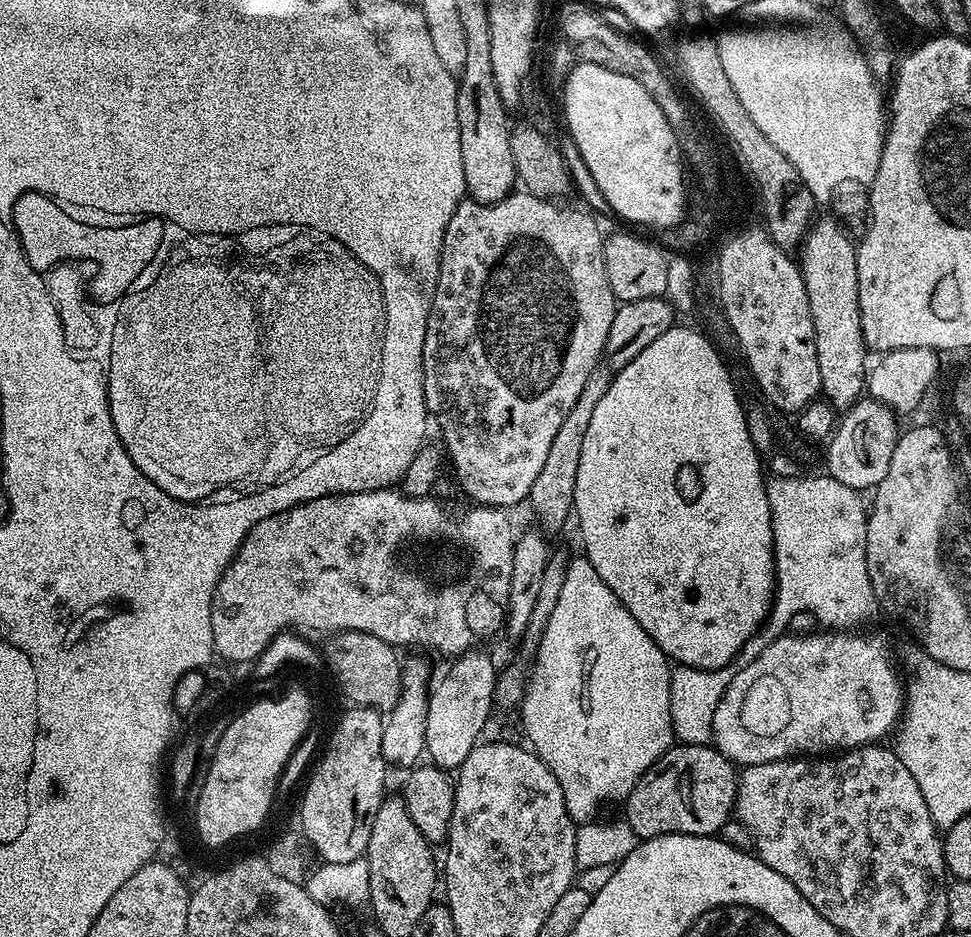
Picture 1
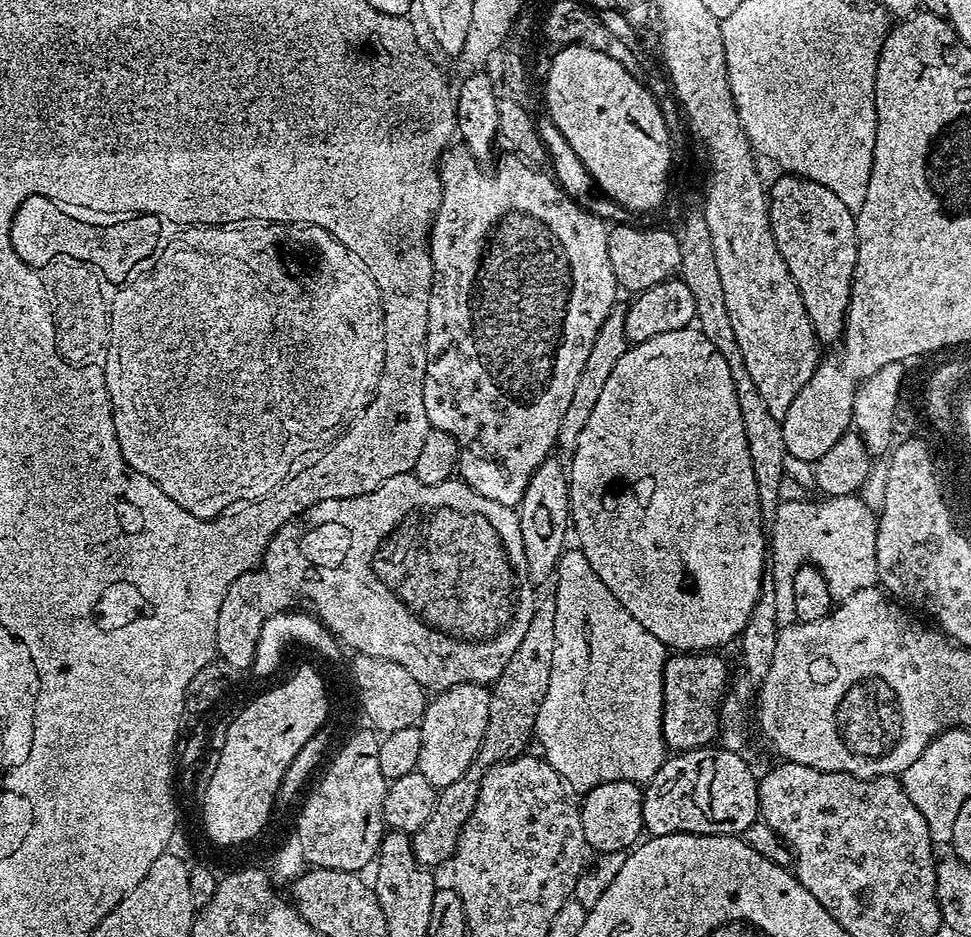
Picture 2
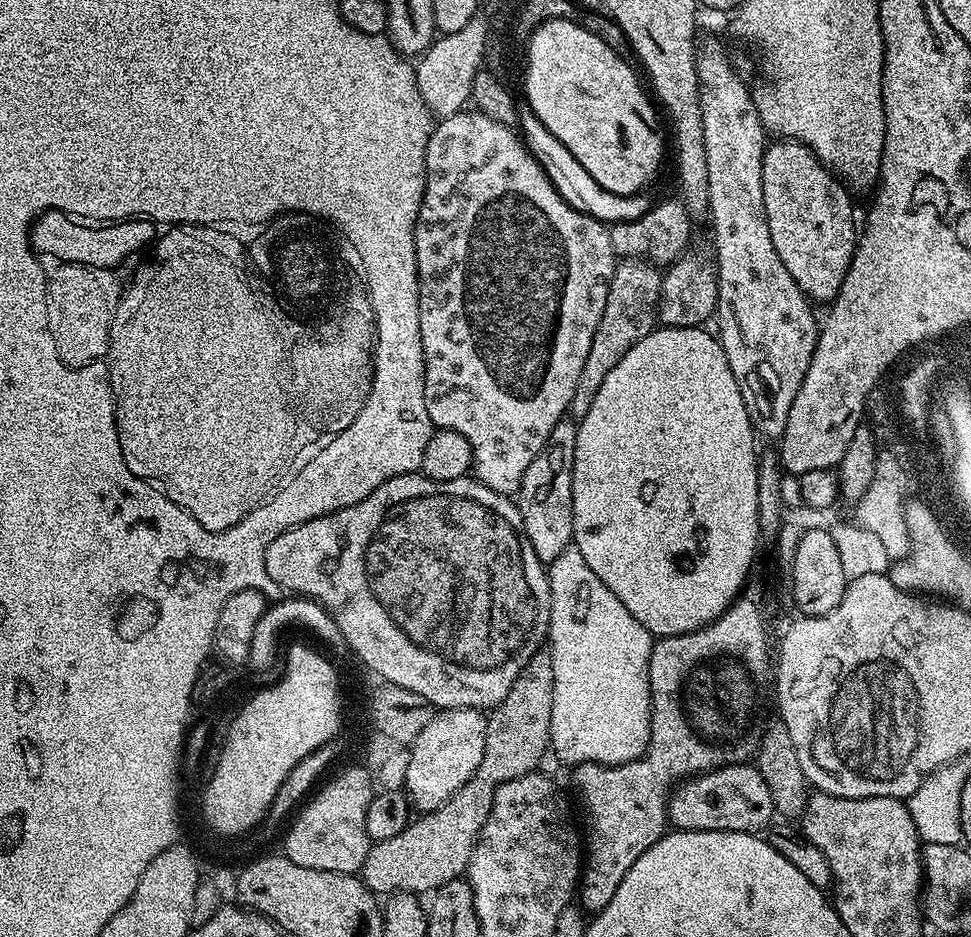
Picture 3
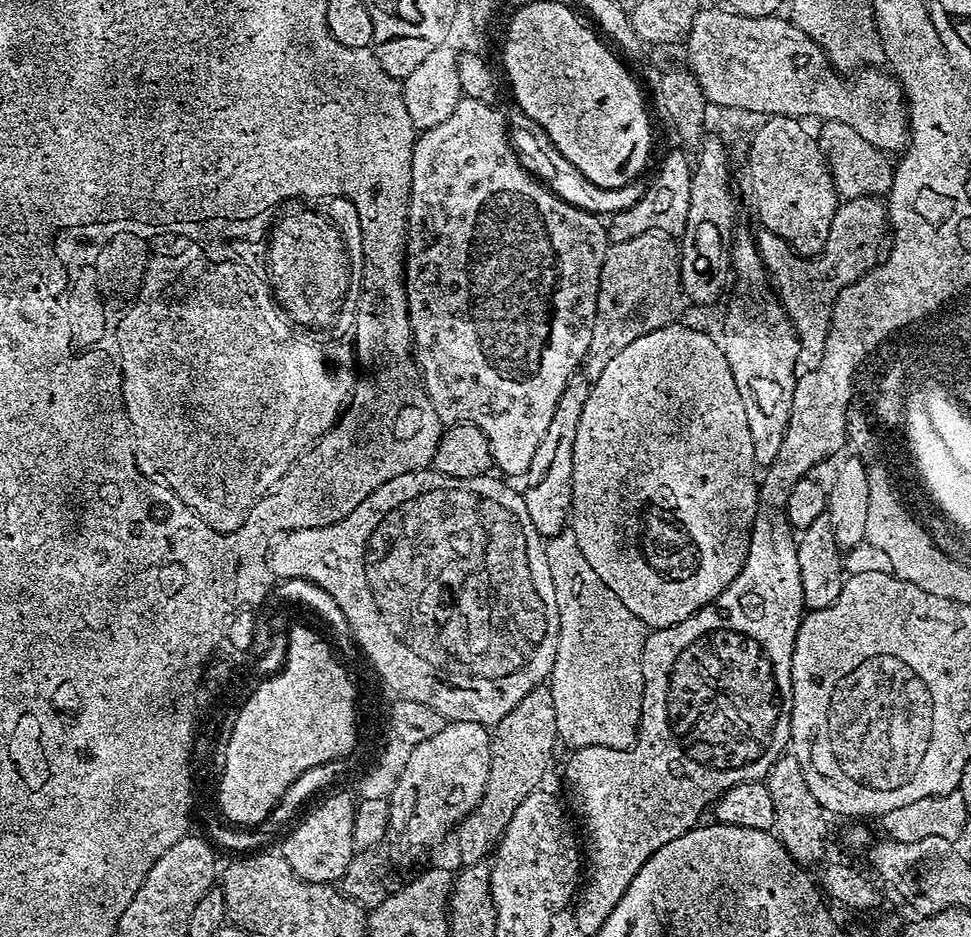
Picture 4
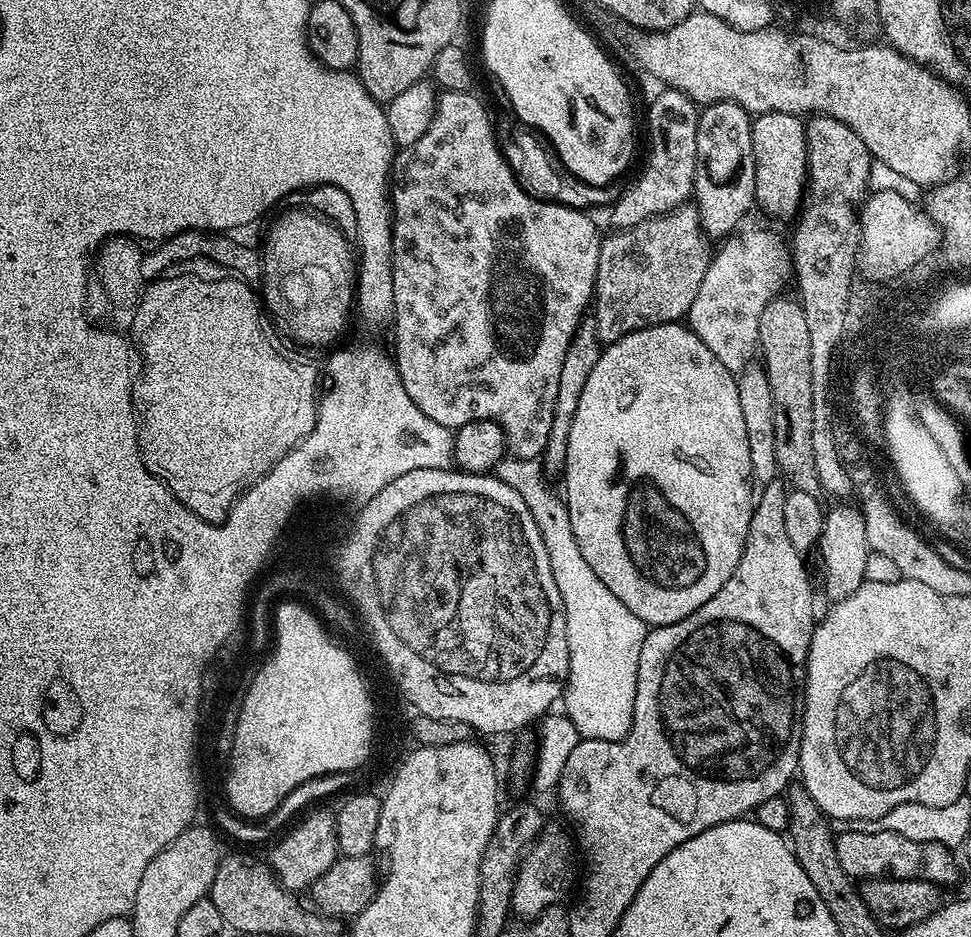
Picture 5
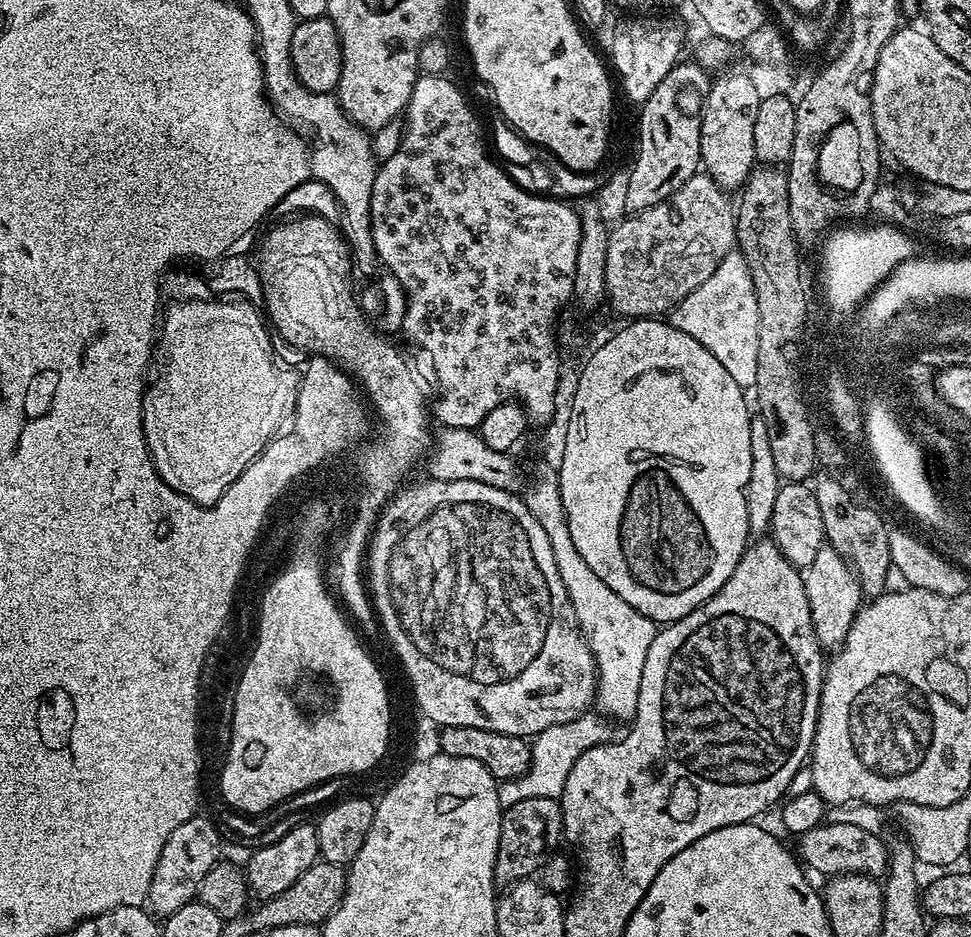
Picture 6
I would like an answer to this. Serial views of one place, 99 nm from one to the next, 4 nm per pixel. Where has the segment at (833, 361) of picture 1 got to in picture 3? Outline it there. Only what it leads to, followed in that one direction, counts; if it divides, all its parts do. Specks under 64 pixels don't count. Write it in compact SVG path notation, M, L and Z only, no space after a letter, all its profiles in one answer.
M777 139L764 149L762 158L762 202L766 210L766 222L770 226L770 242L782 258L782 266L790 270L790 278L799 286L809 301L835 300L846 270L856 252L858 220L852 217L852 200L849 189L826 167L805 144L796 140Z

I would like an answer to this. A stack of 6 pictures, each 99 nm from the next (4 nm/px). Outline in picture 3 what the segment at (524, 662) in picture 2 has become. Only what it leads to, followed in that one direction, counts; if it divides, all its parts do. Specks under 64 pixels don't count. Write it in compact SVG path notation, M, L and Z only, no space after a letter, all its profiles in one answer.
M541 650L530 658L530 662L526 662L526 666L522 666L518 678L514 678L514 686L510 686L510 694L506 694L506 698L502 698L502 702L487 713L486 746L478 770L474 770L472 777L445 804L438 806L433 812L425 812L419 818L413 819L406 826L406 830L402 830L402 834L394 834L394 838L389 840L377 840L369 847L362 869L364 885L377 894L391 894L395 891L432 894L437 888L445 886L446 882L463 877L467 873L482 826L486 826L486 818L490 818L490 808L498 786L514 778L522 778L528 772L537 771L541 767L540 759L546 754L549 755L550 714L553 710L552 654L551 651Z

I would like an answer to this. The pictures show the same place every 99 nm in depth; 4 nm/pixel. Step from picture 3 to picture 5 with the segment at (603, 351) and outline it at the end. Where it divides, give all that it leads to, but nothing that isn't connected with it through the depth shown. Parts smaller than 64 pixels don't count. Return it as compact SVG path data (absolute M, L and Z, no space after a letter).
M685 202L675 212L652 216L633 228L621 228L600 241L594 315L601 345L659 324L683 321L708 269L709 237L700 226L700 212Z

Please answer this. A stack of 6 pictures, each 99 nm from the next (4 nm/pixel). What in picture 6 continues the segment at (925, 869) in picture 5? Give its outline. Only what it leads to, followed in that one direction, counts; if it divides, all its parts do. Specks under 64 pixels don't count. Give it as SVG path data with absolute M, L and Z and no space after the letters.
M846 822L819 824L814 830L798 837L800 852L798 856L809 869L821 872L824 878L834 876L871 876L880 878L888 870L888 844L880 841L874 832L849 826Z

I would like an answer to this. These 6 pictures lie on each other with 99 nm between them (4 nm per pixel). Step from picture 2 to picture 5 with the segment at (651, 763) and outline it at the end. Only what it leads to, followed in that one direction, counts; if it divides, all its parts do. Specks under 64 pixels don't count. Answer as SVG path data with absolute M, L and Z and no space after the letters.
M539 459L522 460L518 467L518 491L542 534L546 554L550 557L550 570L558 586L558 594L562 594L566 614L570 666L562 693L563 711L585 741L622 740L632 729L638 654L650 630L649 625L625 604L618 602L618 598L610 594L606 582L590 570L590 562L582 558L582 550L578 550L578 542L574 538L574 526L570 526L567 503L557 489L555 492L548 485L549 477L543 463Z

